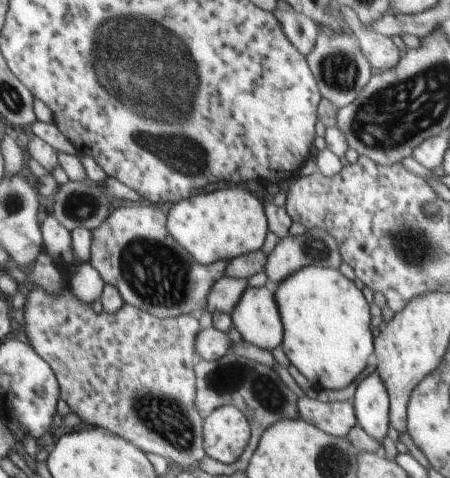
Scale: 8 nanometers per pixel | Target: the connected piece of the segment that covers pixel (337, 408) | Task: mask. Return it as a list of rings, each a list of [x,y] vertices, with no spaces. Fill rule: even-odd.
[[[308,396],[296,403],[299,419],[318,427],[333,437],[345,437],[358,423],[350,401],[321,402]]]

